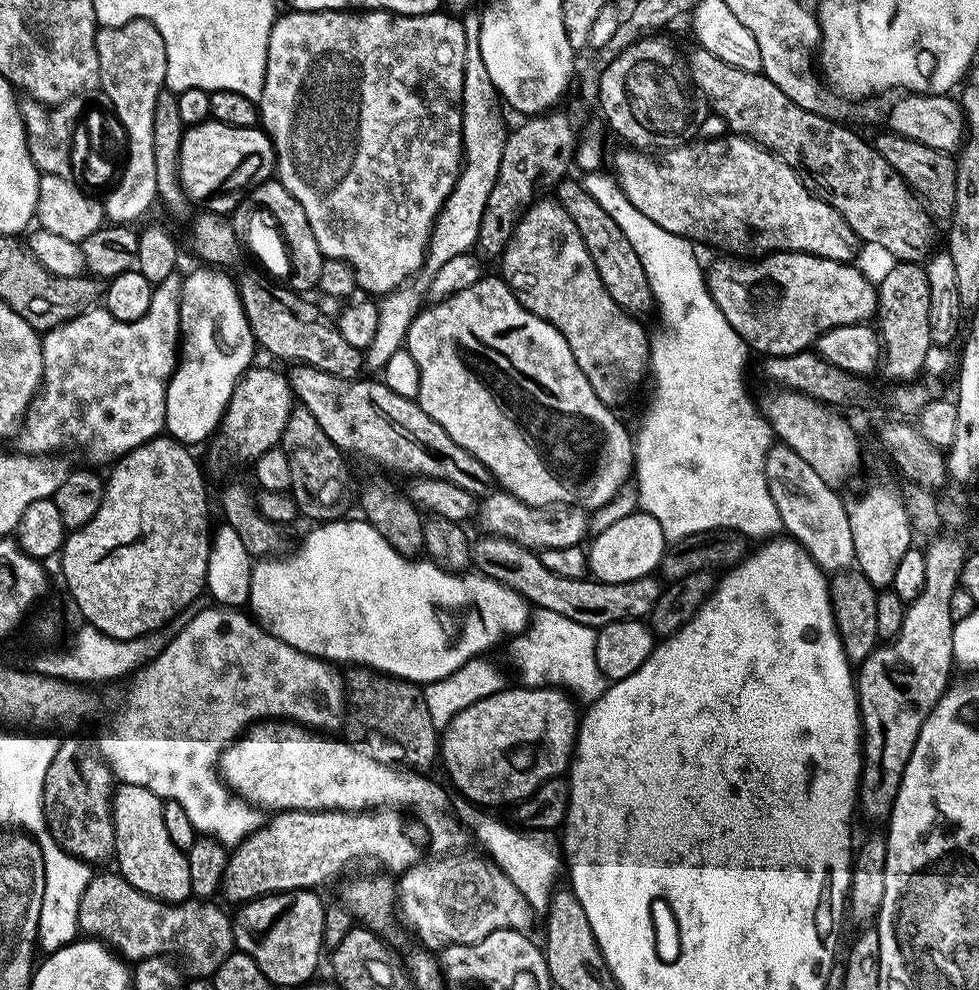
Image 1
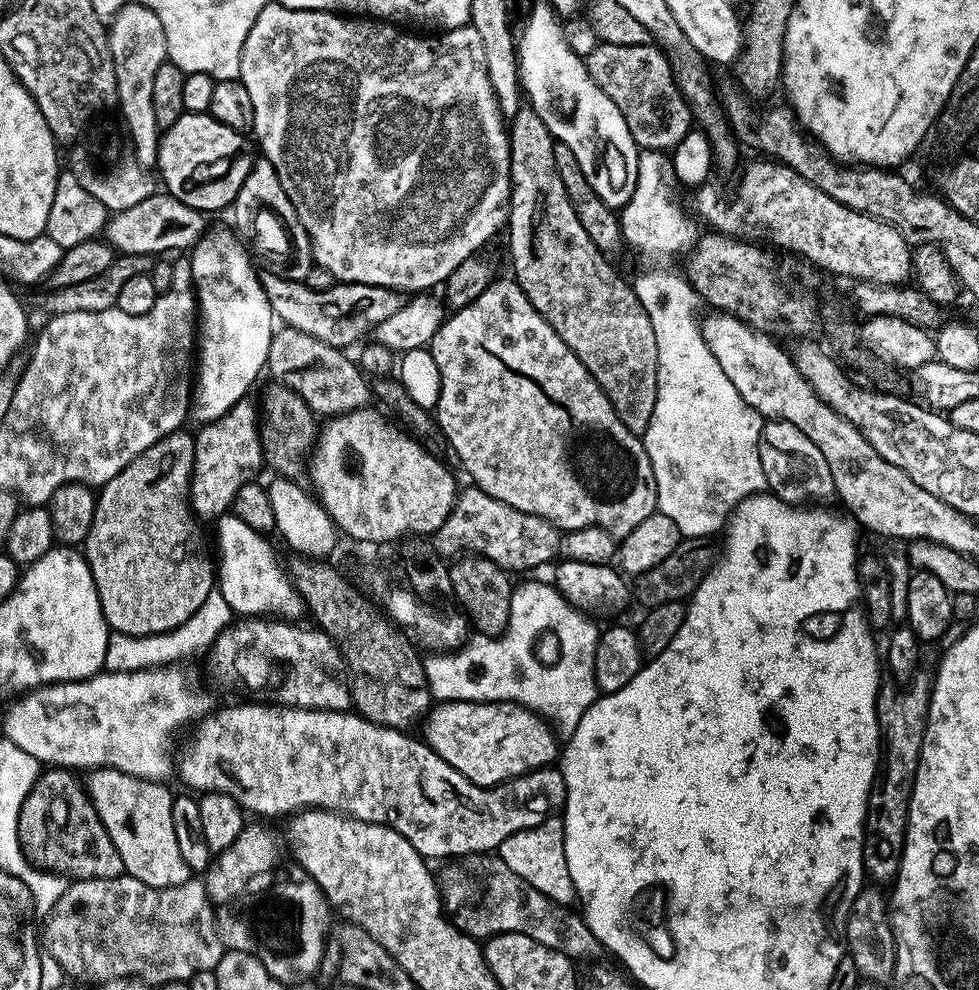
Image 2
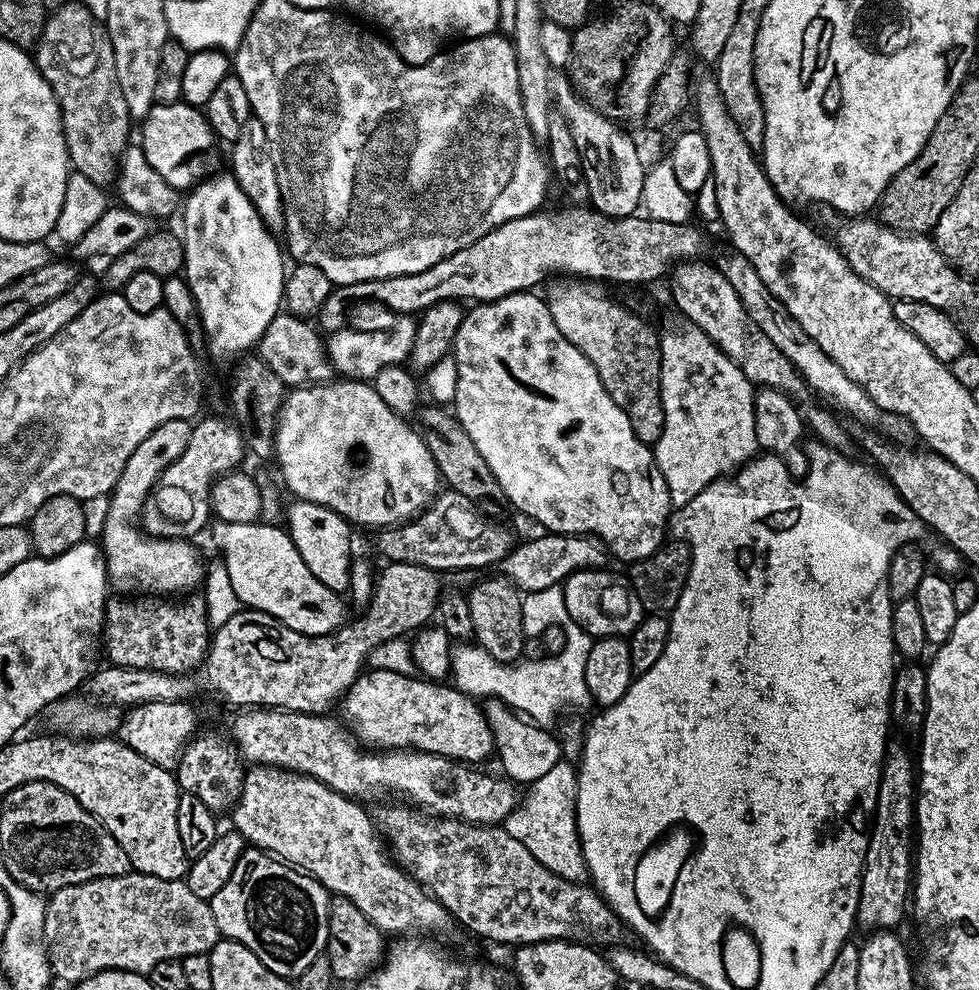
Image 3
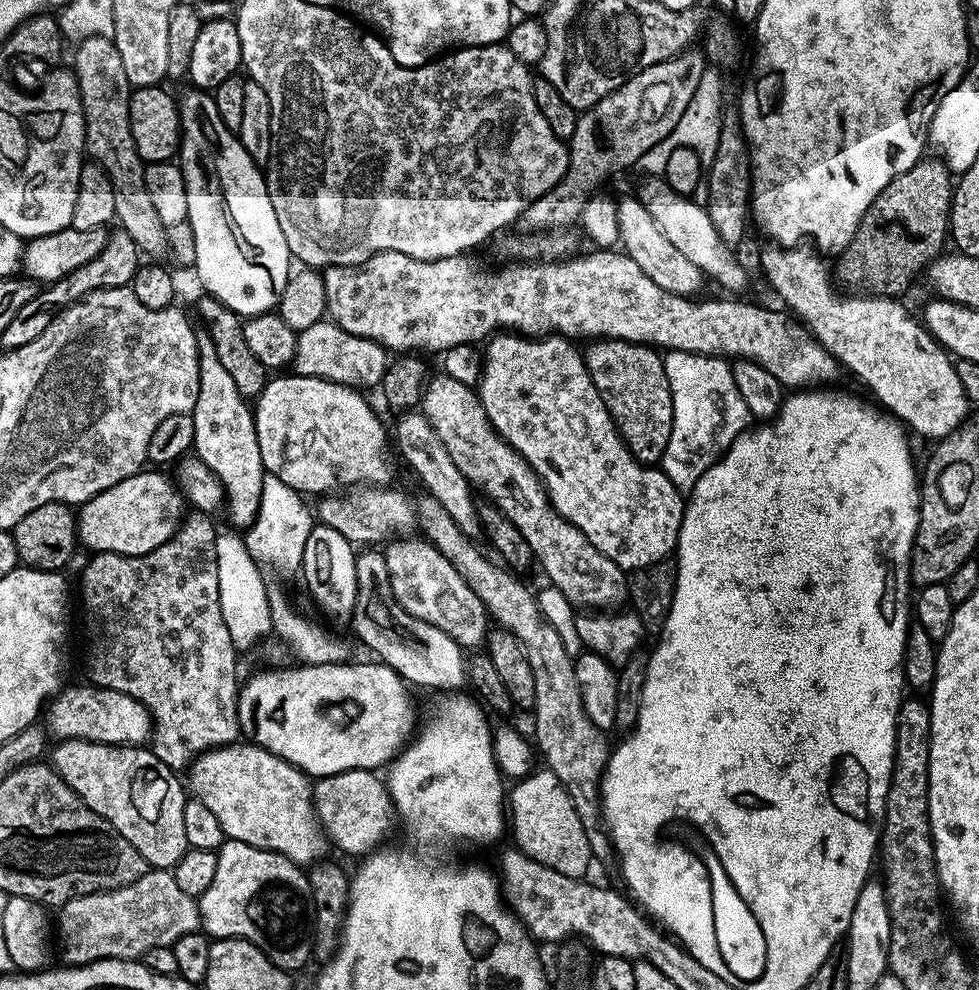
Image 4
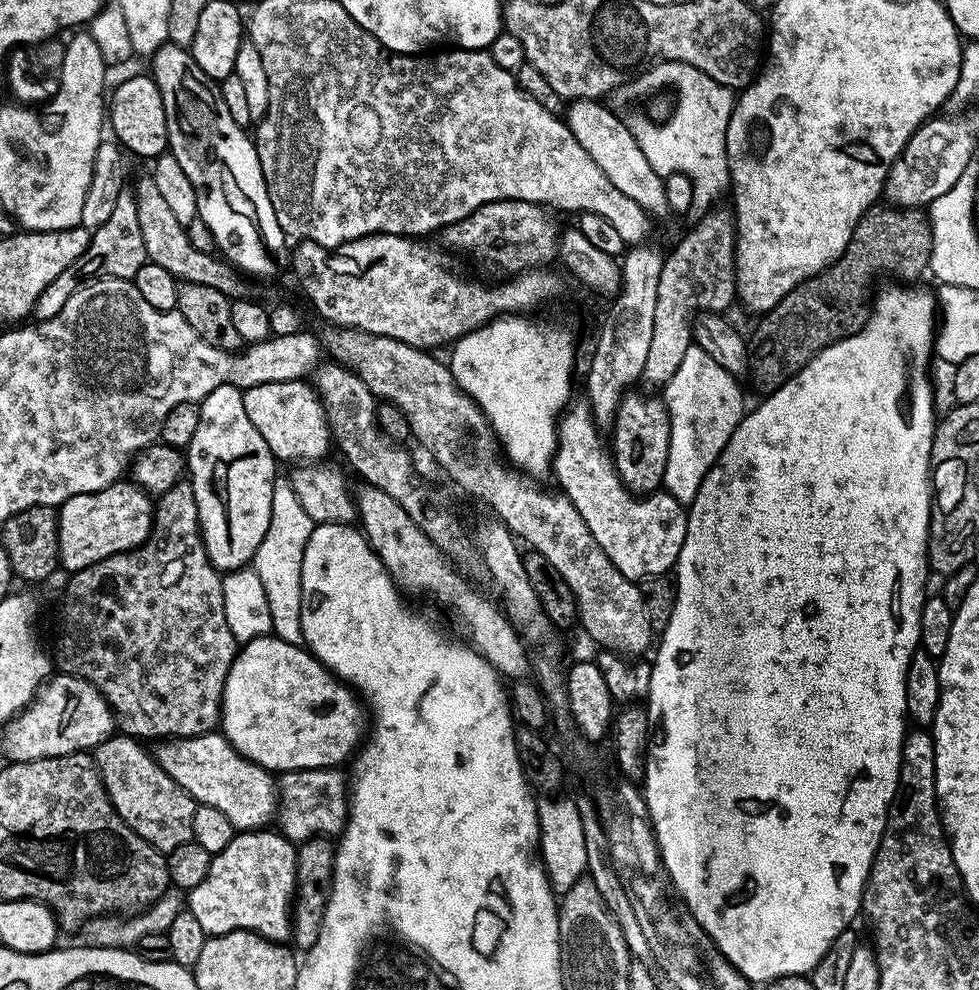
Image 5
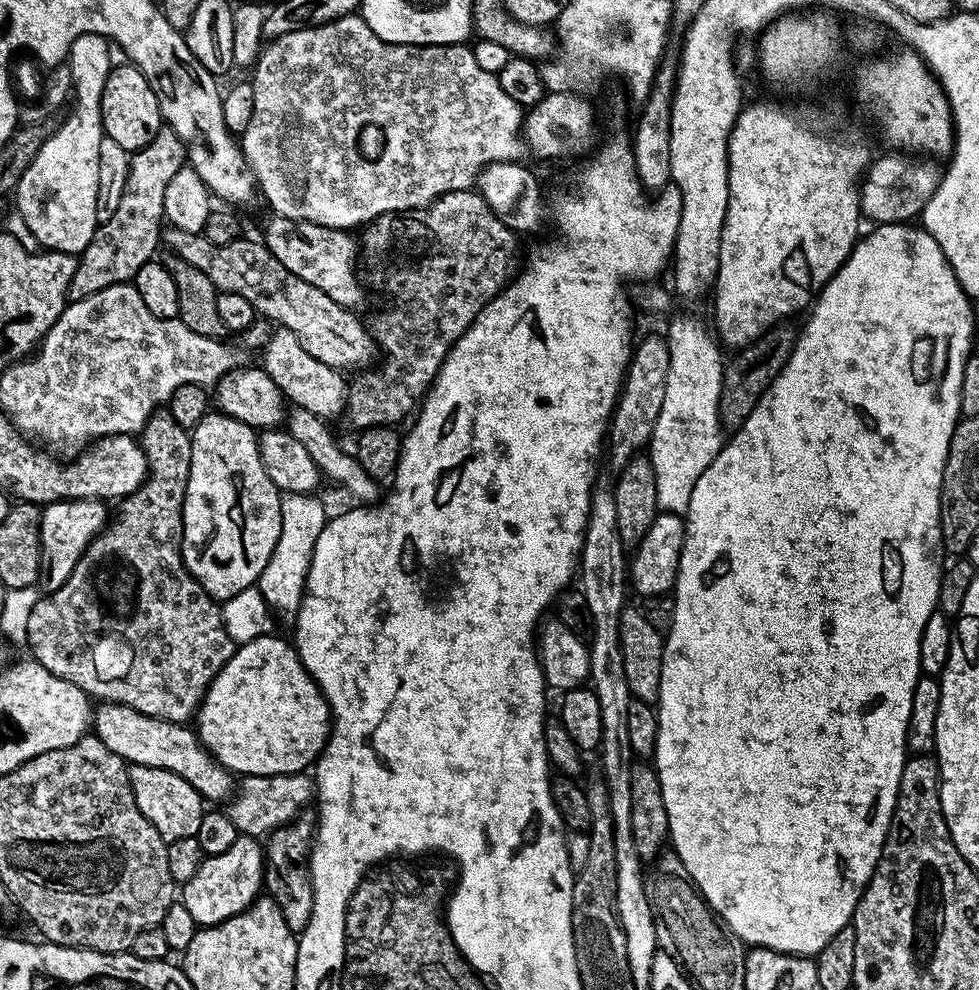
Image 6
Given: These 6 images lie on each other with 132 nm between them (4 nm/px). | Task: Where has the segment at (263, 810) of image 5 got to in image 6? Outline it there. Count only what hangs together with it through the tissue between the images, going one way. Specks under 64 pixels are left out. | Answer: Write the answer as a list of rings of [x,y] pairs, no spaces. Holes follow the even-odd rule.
[[[107,702],[99,705],[100,709],[94,712],[94,734],[114,754],[118,754],[129,765],[141,764],[142,766],[154,766],[162,770],[170,770],[170,774],[178,774],[178,778],[186,778],[194,790],[204,797],[205,801],[220,800],[227,801],[234,791],[234,776],[227,768],[223,768],[218,761],[208,752],[208,749],[200,743],[200,737],[196,735],[191,727],[183,724],[175,724],[169,720],[159,720],[153,716],[142,714],[130,706],[121,704],[109,704]]]

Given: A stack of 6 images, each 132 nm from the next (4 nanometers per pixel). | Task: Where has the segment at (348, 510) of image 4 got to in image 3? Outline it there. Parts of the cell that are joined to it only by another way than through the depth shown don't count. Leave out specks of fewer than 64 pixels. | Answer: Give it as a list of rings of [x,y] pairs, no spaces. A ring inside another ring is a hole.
[[[444,490],[431,505],[407,524],[381,531],[376,548],[393,564],[417,564],[434,568],[444,574],[457,570],[481,570],[499,565],[504,555],[514,547],[514,539],[504,528],[495,528],[489,517],[480,513],[462,494]]]

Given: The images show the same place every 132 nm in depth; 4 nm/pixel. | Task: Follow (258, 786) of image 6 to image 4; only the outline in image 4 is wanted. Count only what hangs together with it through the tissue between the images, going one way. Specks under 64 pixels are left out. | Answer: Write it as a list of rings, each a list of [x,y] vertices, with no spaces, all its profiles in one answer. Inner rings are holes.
[[[355,768],[339,772],[333,776],[322,776],[314,784],[314,803],[316,805],[316,816],[320,819],[320,827],[323,828],[325,836],[333,845],[336,844],[348,856],[363,858],[372,855],[385,843],[384,840],[392,832],[392,827],[397,827],[398,817],[396,807],[392,804],[392,795],[388,792],[387,783],[380,780],[375,771],[367,768]]]

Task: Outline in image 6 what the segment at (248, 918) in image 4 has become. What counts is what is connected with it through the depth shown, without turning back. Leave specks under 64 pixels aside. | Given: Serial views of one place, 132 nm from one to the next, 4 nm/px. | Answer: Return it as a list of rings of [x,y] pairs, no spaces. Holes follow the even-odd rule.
[[[237,835],[234,846],[224,853],[205,856],[194,878],[182,885],[182,903],[190,910],[197,926],[220,924],[234,914],[245,912],[261,895],[264,866],[261,841],[254,836]]]

